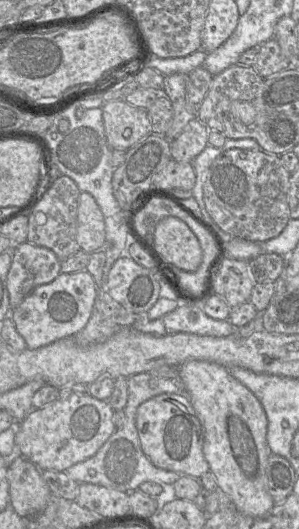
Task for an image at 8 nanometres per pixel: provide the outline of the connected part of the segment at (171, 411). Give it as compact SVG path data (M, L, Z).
M186 390L160 394L142 403L137 409L136 428L143 453L156 467L196 479L209 471L203 454L203 426Z

